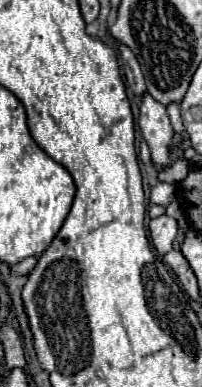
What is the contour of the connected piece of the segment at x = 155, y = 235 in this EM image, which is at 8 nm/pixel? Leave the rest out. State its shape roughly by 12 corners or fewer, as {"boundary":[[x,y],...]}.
{"boundary":[[164,214],[150,220],[156,252],[172,250],[178,234],[176,220]]}

